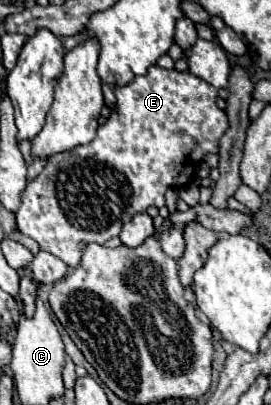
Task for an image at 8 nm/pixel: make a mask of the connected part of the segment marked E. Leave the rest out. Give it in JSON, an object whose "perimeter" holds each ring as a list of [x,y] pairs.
{"perimeter":[[[153,65],[153,67],[147,71],[147,75],[135,77],[135,79],[133,79],[131,83],[127,83],[127,85],[117,85],[117,87],[113,87],[113,93],[115,93],[115,97],[117,97],[117,103],[115,103],[115,107],[113,107],[113,111],[111,111],[111,117],[105,121],[105,125],[101,125],[101,127],[97,129],[97,137],[95,137],[87,147],[75,147],[75,149],[71,149],[71,151],[63,151],[63,153],[51,155],[49,161],[47,161],[47,165],[45,165],[45,169],[43,169],[35,179],[27,181],[25,191],[21,191],[21,207],[17,209],[17,229],[19,229],[23,235],[35,239],[43,251],[53,253],[55,257],[59,257],[61,261],[65,261],[69,267],[77,267],[77,265],[79,265],[81,255],[83,255],[83,251],[85,251],[85,247],[87,247],[89,243],[101,243],[101,245],[103,245],[103,243],[109,241],[111,237],[117,237],[117,235],[121,233],[121,227],[123,227],[133,215],[147,211],[151,205],[163,207],[163,205],[165,205],[165,191],[167,191],[169,187],[179,189],[179,187],[187,185],[187,183],[193,179],[193,173],[197,171],[197,165],[199,165],[199,161],[203,159],[203,155],[207,155],[207,153],[217,153],[217,143],[219,143],[221,135],[227,131],[227,127],[229,127],[225,111],[219,109],[217,103],[215,103],[215,99],[217,99],[217,89],[211,87],[209,83],[197,79],[197,77],[191,75],[191,73],[179,73],[179,71],[175,71],[175,69],[169,71],[169,69],[161,69],[161,67]]]}

